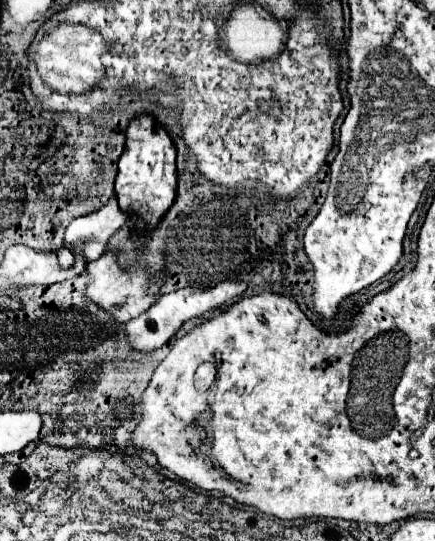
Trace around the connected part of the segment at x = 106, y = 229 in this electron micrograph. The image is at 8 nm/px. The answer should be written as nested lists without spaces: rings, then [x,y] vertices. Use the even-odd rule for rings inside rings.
[[[111,196],[111,200],[81,218],[75,218],[65,232],[65,244],[79,244],[85,252],[87,262],[97,260],[103,252],[105,246],[109,242],[109,238],[127,222],[127,214],[123,214],[123,210],[119,210],[117,198]]]

